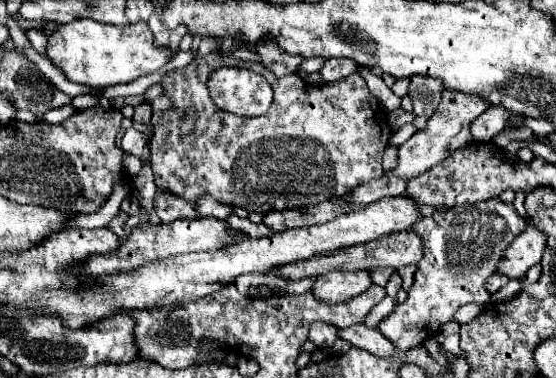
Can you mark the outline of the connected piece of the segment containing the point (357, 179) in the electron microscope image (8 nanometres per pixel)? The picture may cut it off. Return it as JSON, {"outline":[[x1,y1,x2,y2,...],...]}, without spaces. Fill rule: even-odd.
{"outline":[[210,53,196,55,192,63,184,69,166,73,162,85,164,93,174,101,174,105,172,109,152,117,154,133,150,139,150,163,154,169,156,185,188,201,196,203,200,195,208,191,216,201,224,205,242,207,256,213,268,213,272,209,300,209,302,205,322,203,332,195,342,197,354,187,364,185,372,179,380,179,384,175,382,153,388,145,390,127,384,113,380,111,380,103,370,93,366,81,358,73,336,83,312,85,300,77,278,79,260,63,246,63,218,53],[222,65,252,69,268,79,274,89,274,101,266,115,250,119,238,117,234,113,218,109,214,101,210,101,206,83,210,75]]}

